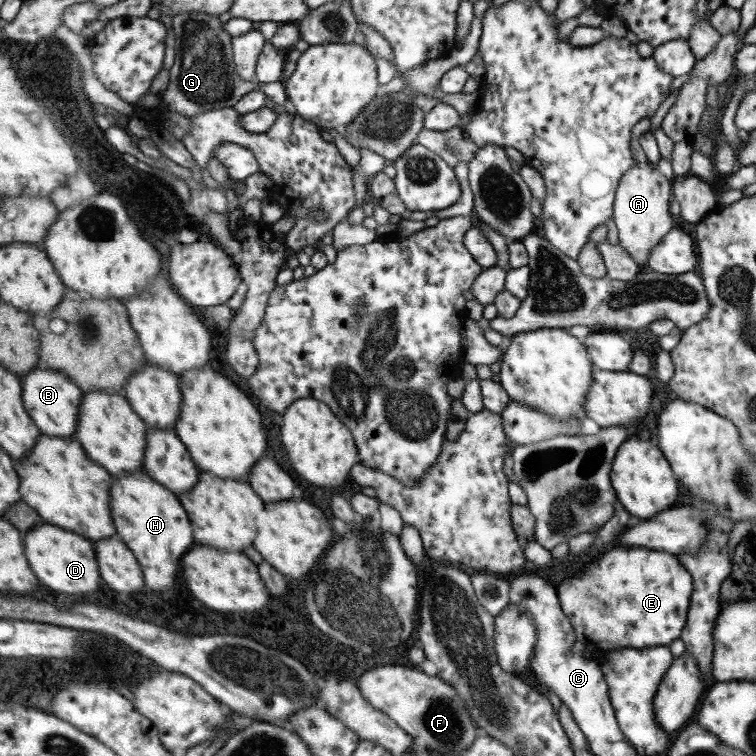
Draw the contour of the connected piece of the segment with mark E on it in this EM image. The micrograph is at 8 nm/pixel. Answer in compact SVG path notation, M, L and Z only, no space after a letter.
M615 546L597 562L583 564L579 572L569 571L557 588L565 614L588 649L641 649L668 646L680 638L693 580L675 556L637 546Z

